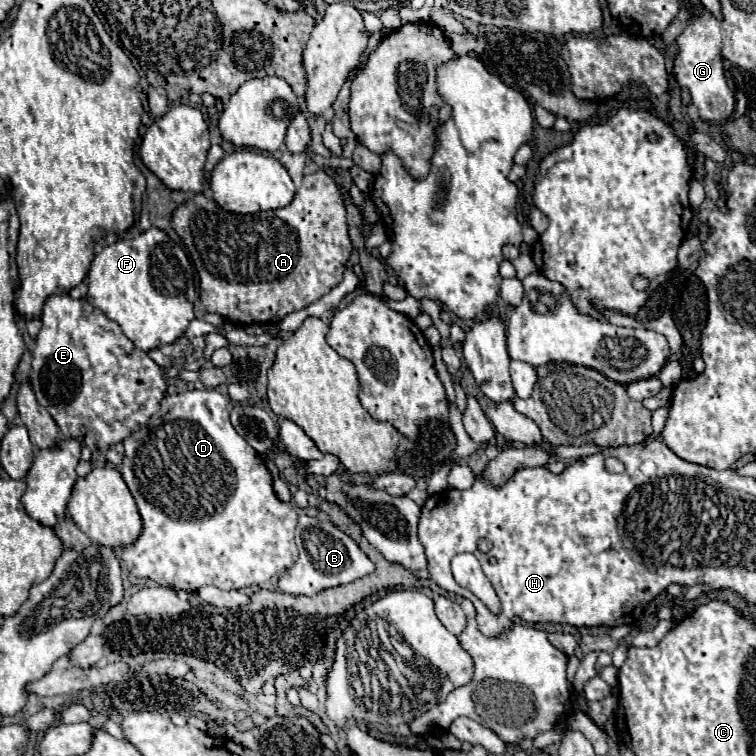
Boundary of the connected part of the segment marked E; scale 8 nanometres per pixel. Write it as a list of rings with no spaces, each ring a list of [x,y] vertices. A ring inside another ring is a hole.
[[[52,295],[42,309],[42,329],[32,351],[32,385],[36,399],[60,427],[62,437],[72,437],[90,449],[106,449],[130,437],[132,431],[146,425],[158,411],[158,403],[166,393],[166,379],[162,369],[122,333],[122,329],[92,307],[86,299],[72,299],[70,295]]]

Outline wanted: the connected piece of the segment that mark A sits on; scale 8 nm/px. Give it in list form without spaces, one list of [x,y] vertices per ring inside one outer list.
[[[322,169],[304,175],[292,203],[282,209],[254,215],[236,215],[220,209],[216,201],[200,193],[174,211],[172,227],[186,243],[194,267],[198,269],[200,301],[204,311],[218,313],[236,325],[274,325],[288,313],[316,303],[342,281],[344,267],[352,253],[346,225],[346,207],[340,187],[336,185],[334,177],[330,177]]]

